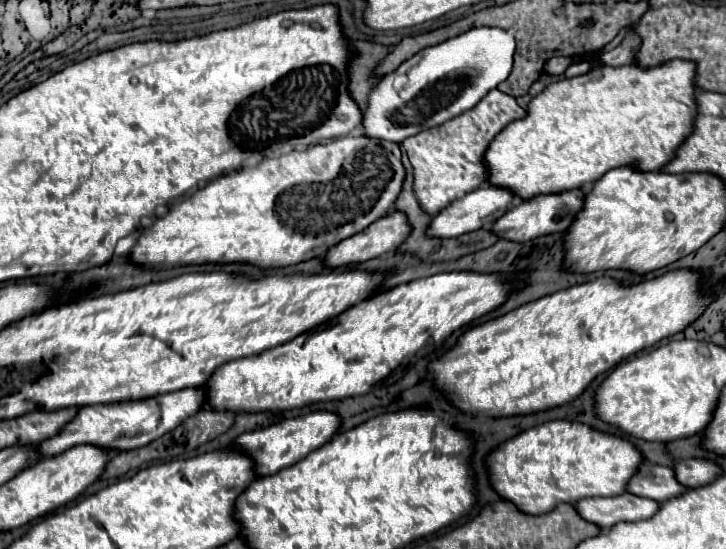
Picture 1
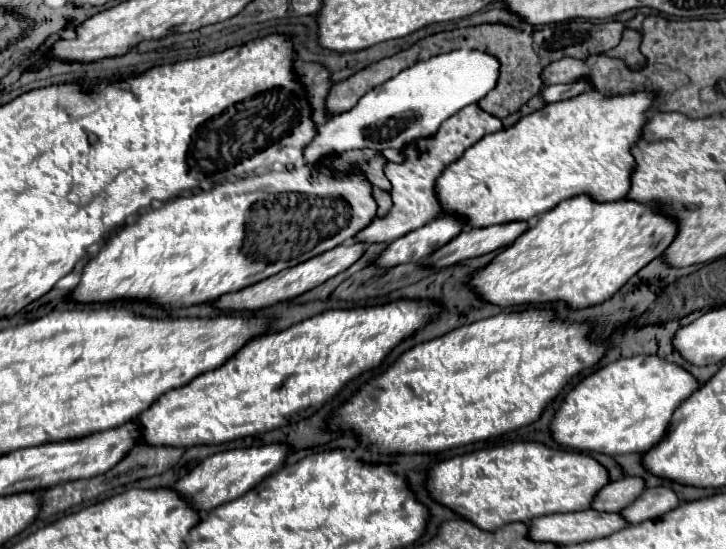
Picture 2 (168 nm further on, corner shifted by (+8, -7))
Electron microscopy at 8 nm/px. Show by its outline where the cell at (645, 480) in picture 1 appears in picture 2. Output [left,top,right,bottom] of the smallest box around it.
[591,477,645,513]

